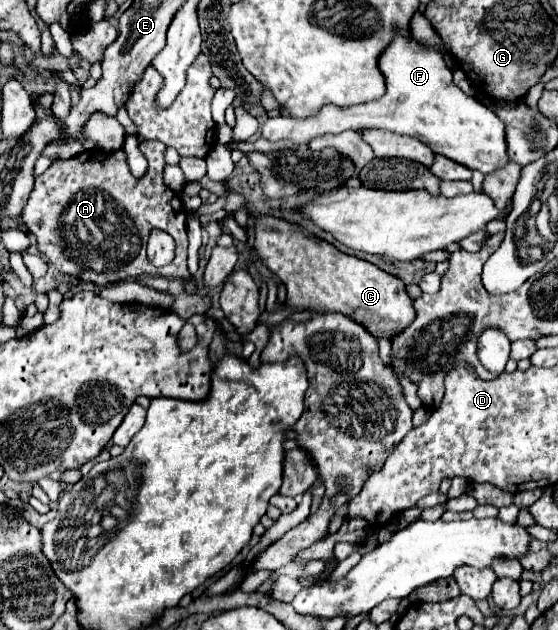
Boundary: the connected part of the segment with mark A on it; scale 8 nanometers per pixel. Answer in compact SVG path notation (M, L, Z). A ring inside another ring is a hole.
M156 140L140 144L150 168L142 180L130 174L126 154L86 150L70 160L56 160L44 174L36 178L34 192L22 212L22 222L36 236L38 250L56 266L58 272L74 276L96 286L116 280L136 278L140 274L160 274L190 280L188 272L188 234L186 208L162 180L166 146ZM154 230L166 230L176 240L176 258L162 268L148 264L146 242ZM126 262L126 264L122 264ZM120 266L120 268L118 268ZM116 270L116 272L114 272Z

